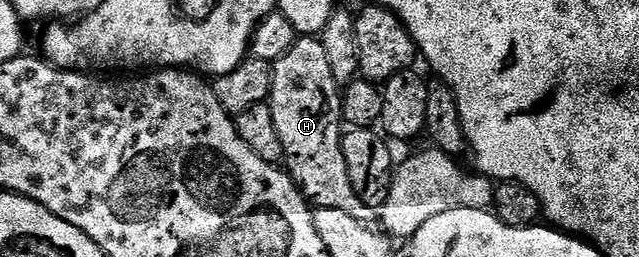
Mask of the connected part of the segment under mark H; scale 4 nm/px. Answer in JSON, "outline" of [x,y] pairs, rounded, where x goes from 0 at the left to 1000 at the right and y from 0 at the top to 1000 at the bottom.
{"outline":[[[469,144],[426,257],[429,300],[419,397],[438,564],[444,564],[444,650],[454,693],[493,809],[534,813],[545,844],[557,844],[557,860],[584,872],[587,809],[577,805],[557,751],[545,626],[538,626],[535,354],[526,300],[520,300],[520,253],[513,253],[502,148]]]}

